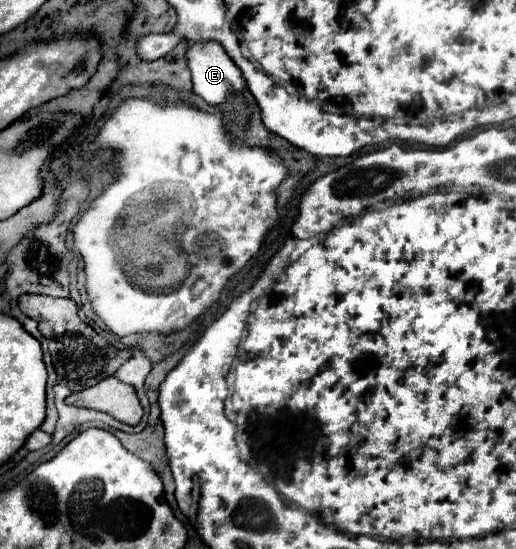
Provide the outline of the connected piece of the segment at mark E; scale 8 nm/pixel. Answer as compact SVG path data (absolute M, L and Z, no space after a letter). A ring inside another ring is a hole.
M188 42L186 60L192 72L194 92L210 106L218 106L226 94L242 92L246 88L238 66L218 42Z

